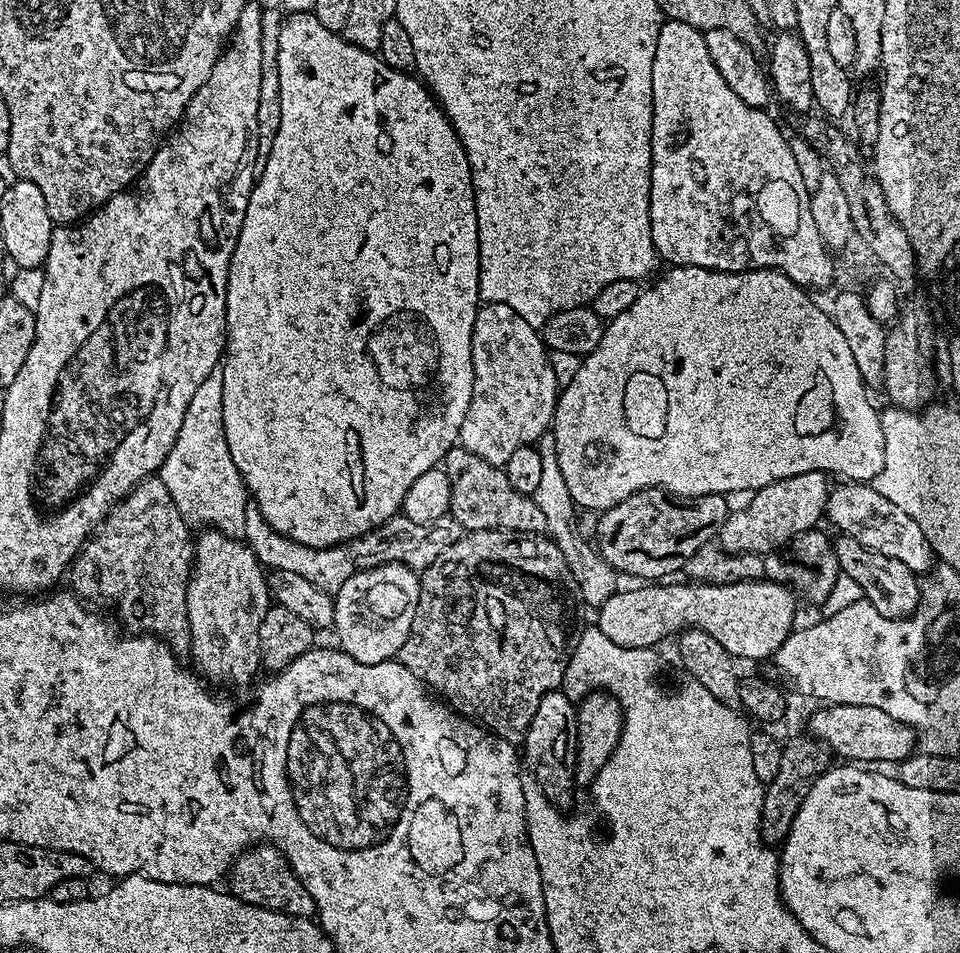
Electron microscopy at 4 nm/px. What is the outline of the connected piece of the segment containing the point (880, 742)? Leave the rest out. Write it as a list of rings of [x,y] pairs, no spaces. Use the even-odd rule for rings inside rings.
[[[828,704],[820,706],[816,713],[808,720],[807,731],[811,733],[815,739],[819,740],[825,748],[836,752],[840,756],[845,756],[848,762],[868,762],[864,760],[892,760],[891,762],[899,762],[913,755],[914,749],[917,747],[916,733],[910,726],[906,726],[902,722],[898,722],[894,718],[890,718],[890,714],[878,710],[875,706],[850,706],[849,704]]]

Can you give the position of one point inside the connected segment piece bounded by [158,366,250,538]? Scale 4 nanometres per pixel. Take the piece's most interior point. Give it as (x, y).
(201, 476)

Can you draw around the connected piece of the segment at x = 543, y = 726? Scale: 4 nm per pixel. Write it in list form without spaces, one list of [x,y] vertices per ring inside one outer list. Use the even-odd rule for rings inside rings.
[[[562,690],[547,692],[534,712],[524,735],[520,754],[529,775],[538,782],[542,794],[560,811],[569,811],[576,790],[577,724],[573,699]]]

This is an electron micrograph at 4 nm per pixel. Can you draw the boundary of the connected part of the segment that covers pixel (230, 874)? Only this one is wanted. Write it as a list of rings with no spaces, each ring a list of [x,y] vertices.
[[[264,842],[252,846],[234,861],[226,873],[227,891],[237,896],[242,902],[253,904],[266,910],[281,912],[287,916],[316,916],[314,898],[310,898],[310,890],[302,886],[302,882],[294,874],[286,857],[271,843]]]

